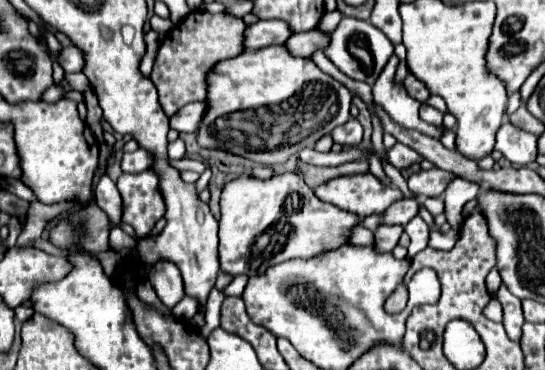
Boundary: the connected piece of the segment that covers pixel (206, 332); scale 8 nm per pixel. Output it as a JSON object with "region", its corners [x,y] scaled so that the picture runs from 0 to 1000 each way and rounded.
{"region":[[[396,778],[385,786],[378,824],[376,878],[363,892],[374,914],[382,914],[389,892],[404,881],[406,827],[411,808],[413,797]]]}

